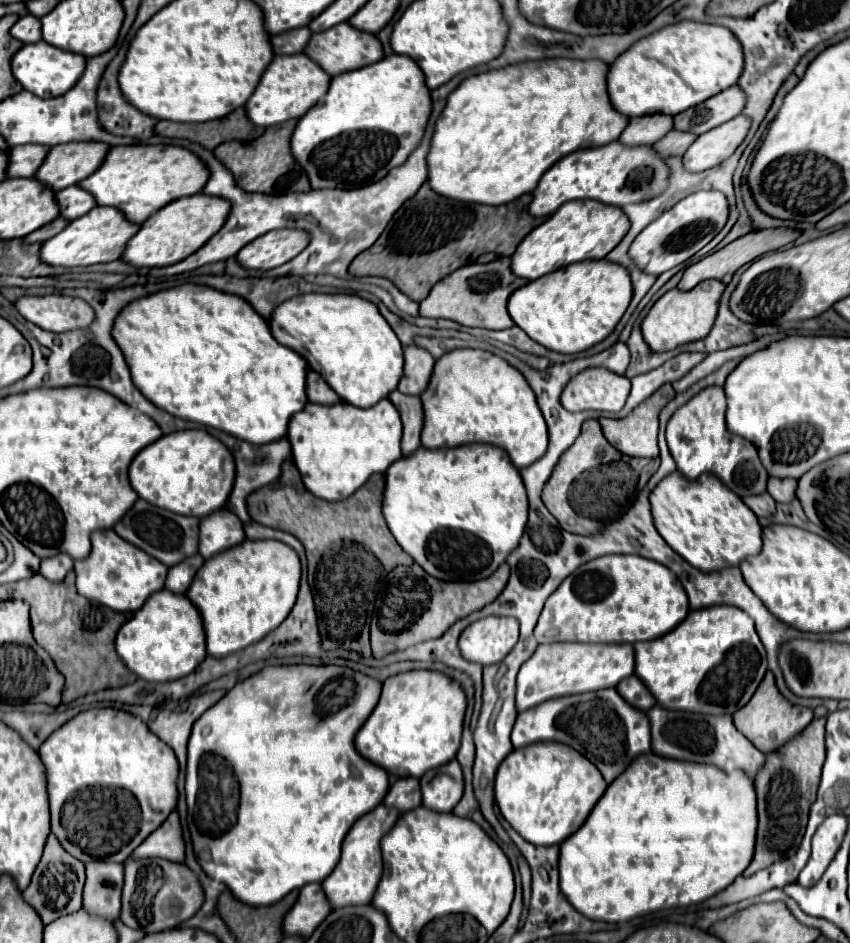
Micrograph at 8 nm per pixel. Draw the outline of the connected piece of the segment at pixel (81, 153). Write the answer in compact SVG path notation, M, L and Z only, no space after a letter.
M67 142L51 148L45 162L37 170L35 178L59 192L67 186L79 184L91 176L105 160L109 144L99 142Z

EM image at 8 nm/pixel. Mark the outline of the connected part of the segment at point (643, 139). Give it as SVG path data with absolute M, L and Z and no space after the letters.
M651 114L651 116L635 116L629 126L623 130L619 142L637 146L637 144L655 144L669 130L673 130L673 116Z

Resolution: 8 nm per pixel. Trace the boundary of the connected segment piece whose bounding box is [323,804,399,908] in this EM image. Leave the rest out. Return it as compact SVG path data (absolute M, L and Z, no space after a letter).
M379 804L375 810L367 812L353 824L353 828L349 830L349 834L343 840L343 854L341 854L339 864L335 866L331 876L327 876L327 880L323 880L323 890L333 908L371 902L375 888L381 880L381 872L383 872L383 858L381 858L379 842L381 842L381 836L385 836L389 832L389 828L393 826L397 816L399 816L397 810L387 808L385 804Z

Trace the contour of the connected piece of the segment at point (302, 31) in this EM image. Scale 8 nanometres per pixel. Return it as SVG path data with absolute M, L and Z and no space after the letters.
M307 26L291 30L291 32L281 32L279 36L271 38L273 52L275 54L297 54L297 52L303 52L303 48L307 46L309 38L311 38L311 30Z

